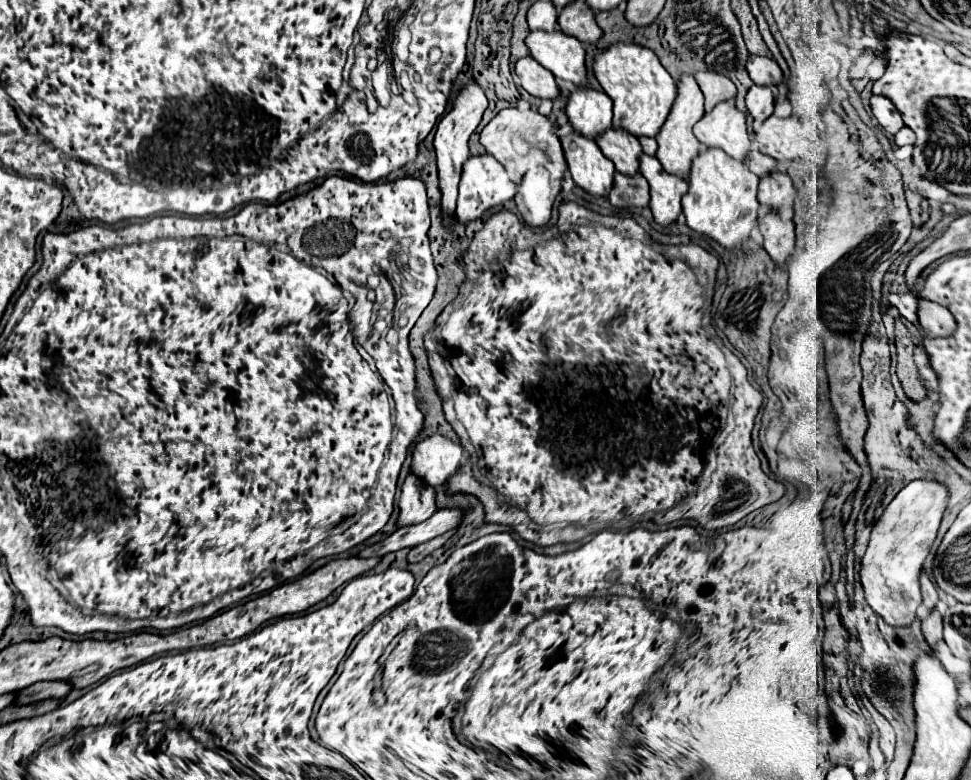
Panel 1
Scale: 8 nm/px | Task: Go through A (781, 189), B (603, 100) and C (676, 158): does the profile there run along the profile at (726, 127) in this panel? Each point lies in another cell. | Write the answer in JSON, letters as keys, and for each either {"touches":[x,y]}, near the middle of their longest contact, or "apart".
{"A":"apart","B":"apart","C":{"touches":[693,131]}}

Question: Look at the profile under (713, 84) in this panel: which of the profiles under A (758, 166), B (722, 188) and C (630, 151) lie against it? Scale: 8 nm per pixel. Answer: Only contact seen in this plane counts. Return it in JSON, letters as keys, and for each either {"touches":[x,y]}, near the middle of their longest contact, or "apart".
{"A":"apart","B":"apart","C":"apart"}

